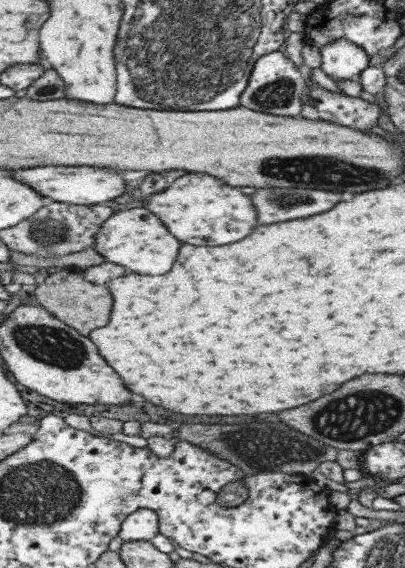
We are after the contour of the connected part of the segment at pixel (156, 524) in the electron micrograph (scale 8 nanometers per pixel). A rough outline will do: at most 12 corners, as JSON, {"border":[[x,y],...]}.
{"border":[[139,509],[125,519],[125,542],[149,541],[160,533],[153,509]]}

